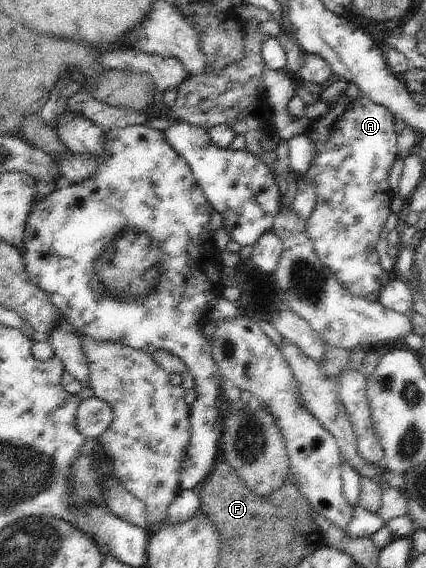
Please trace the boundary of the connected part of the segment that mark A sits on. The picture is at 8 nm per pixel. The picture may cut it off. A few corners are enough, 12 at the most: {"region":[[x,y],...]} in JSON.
{"region":[[364,95],[329,105],[310,138],[308,221],[354,296],[391,281],[393,114]]}

